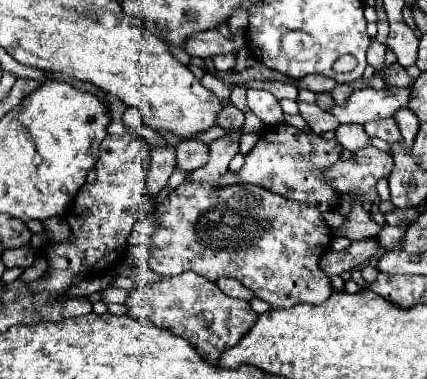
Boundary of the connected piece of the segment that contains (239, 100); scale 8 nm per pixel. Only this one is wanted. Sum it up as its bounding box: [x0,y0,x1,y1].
[230,85,250,113]

